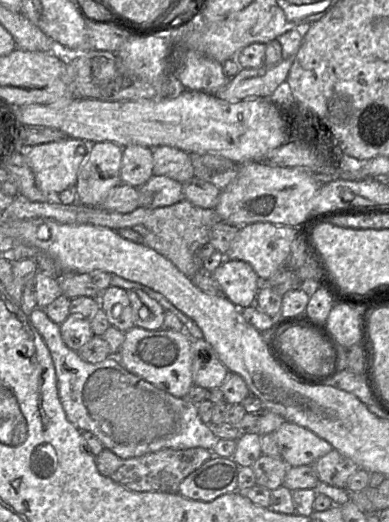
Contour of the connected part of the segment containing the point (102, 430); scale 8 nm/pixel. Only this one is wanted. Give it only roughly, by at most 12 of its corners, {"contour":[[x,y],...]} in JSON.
{"contour":[[44,309],[67,419],[128,459],[218,438],[197,404],[129,372],[90,363]]}

